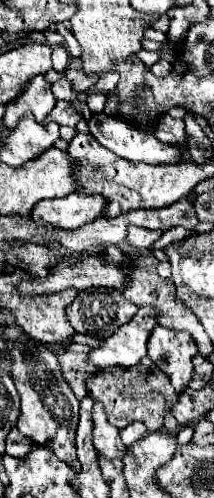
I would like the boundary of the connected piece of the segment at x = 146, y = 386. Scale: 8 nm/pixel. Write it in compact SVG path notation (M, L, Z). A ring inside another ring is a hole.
M134 367L134 369L104 369L90 381L86 381L86 389L98 397L98 401L104 403L108 421L124 429L132 421L142 421L148 431L162 429L164 427L164 409L166 405L174 405L178 395L174 393L174 387L170 385L170 379L160 369L146 369L146 367Z

